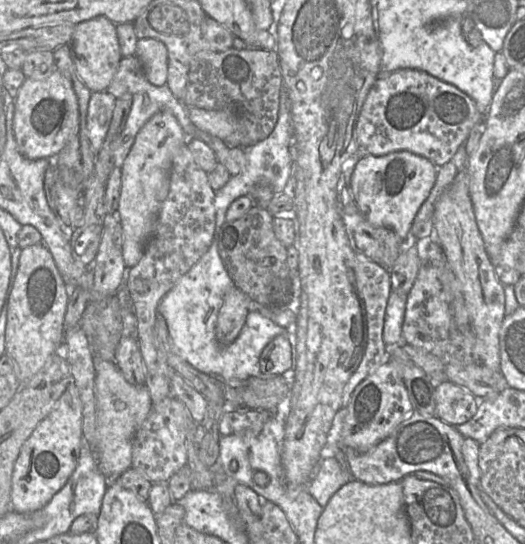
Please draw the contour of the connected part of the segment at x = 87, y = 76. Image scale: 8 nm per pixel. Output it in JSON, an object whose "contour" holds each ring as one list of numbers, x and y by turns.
{"contour":[[97,16,75,24,68,43,76,72,92,92,106,91,123,57,116,32,116,24,105,16]]}

